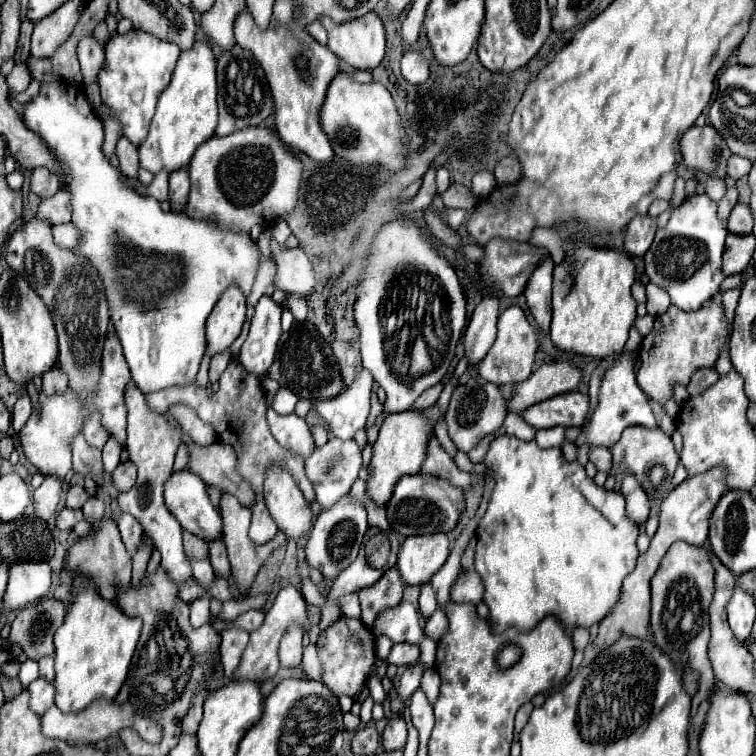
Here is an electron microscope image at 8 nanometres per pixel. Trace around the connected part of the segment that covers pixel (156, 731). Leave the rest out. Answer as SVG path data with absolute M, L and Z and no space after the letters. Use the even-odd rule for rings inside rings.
M99 698L95 702L91 702L91 706L87 706L81 712L61 712L57 706L51 706L51 710L47 710L43 716L43 736L47 738L59 738L59 740L67 740L67 742L87 742L87 744L95 744L99 740L111 738L113 734L119 734L123 728L135 728L135 732L149 744L157 744L161 740L161 726L159 722L155 722L153 718L137 712L131 702L123 702L123 704L115 704L113 700L105 700Z

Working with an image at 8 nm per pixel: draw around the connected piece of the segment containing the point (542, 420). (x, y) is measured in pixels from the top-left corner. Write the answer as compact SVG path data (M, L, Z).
M571 392L555 396L551 400L537 402L521 412L523 420L533 428L553 428L553 426L581 426L589 410L589 398L581 392Z

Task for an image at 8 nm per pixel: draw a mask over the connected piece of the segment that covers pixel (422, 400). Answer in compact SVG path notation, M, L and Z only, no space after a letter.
M439 382L439 384L435 384L431 390L425 390L419 398L417 398L417 402L415 402L415 410L423 410L423 408L429 408L429 406L433 406L435 404L435 400L439 398L439 394L441 394L441 388L443 388L443 382Z

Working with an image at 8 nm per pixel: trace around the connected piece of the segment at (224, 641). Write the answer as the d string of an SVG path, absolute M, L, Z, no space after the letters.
M227 630L221 634L219 652L221 652L221 664L227 680L233 678L247 642L249 642L249 634L245 630Z

